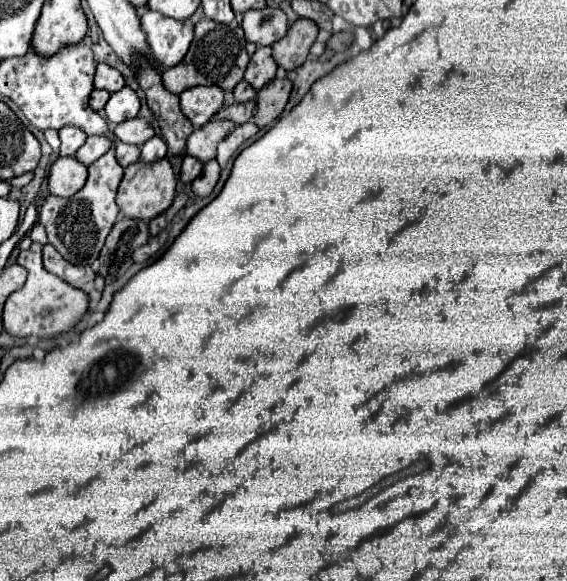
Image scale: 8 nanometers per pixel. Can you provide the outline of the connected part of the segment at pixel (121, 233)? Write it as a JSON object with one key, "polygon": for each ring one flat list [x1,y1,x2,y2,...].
{"polygon":[[121,218,109,232,105,246,99,254,99,274,105,282,113,282,115,278,123,276,125,270,131,266,131,254,135,248,143,246,149,240,149,228,145,220,135,218]]}

